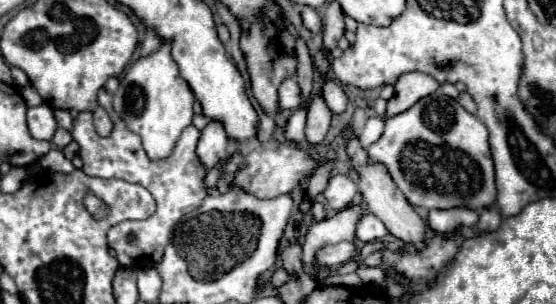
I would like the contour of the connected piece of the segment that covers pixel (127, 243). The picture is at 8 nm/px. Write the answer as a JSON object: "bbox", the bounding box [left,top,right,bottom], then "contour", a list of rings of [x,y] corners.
{"bbox":[72,78,206,268],"contour":[[[110,78],[98,92],[98,102],[100,106],[108,112],[108,116],[114,122],[114,130],[110,136],[100,136],[94,130],[92,124],[92,112],[80,112],[78,118],[74,120],[74,128],[72,128],[72,138],[78,142],[80,150],[80,158],[84,162],[82,170],[88,176],[100,176],[100,178],[122,178],[126,182],[134,182],[144,186],[148,192],[152,192],[154,200],[156,200],[156,212],[154,216],[150,216],[148,220],[126,220],[122,224],[116,224],[114,228],[110,228],[108,232],[108,246],[116,250],[116,258],[120,262],[120,266],[128,266],[128,268],[148,268],[148,266],[156,266],[164,254],[164,248],[168,244],[170,238],[170,230],[172,226],[188,212],[196,210],[202,200],[206,198],[206,190],[204,190],[204,176],[206,170],[200,166],[198,158],[196,158],[196,144],[200,140],[200,130],[196,130],[192,124],[188,128],[184,128],[180,140],[176,142],[176,148],[172,152],[172,156],[168,156],[166,160],[158,160],[152,162],[148,160],[146,152],[142,150],[140,144],[140,136],[126,130],[124,122],[116,116],[116,112],[112,110],[112,96],[118,88],[118,80]]]}

